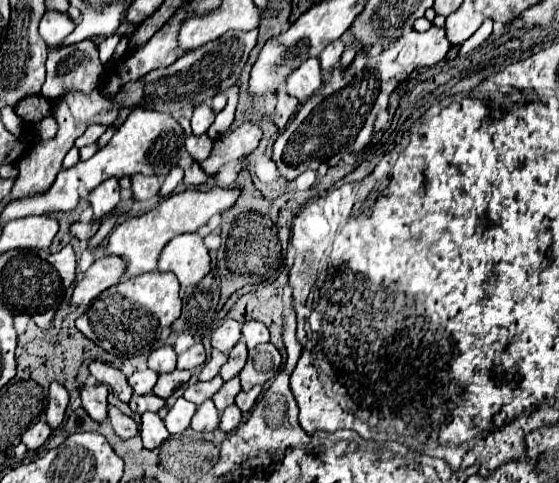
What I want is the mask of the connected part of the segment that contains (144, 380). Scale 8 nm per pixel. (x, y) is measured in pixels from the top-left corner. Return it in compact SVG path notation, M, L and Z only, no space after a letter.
M149 368L137 370L127 378L127 382L135 394L147 394L153 390L153 382L157 382L157 372L153 372Z

